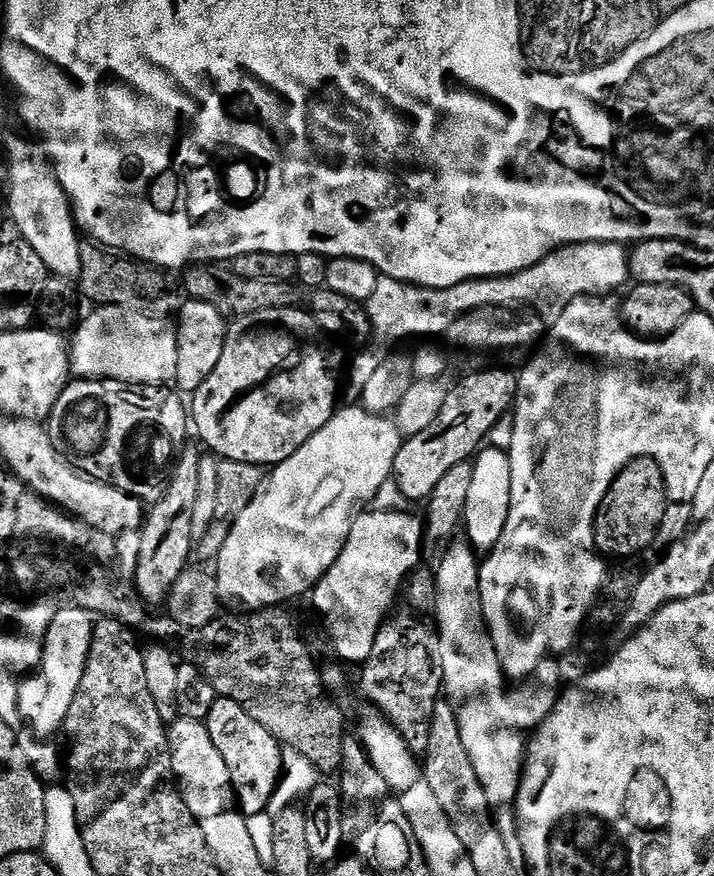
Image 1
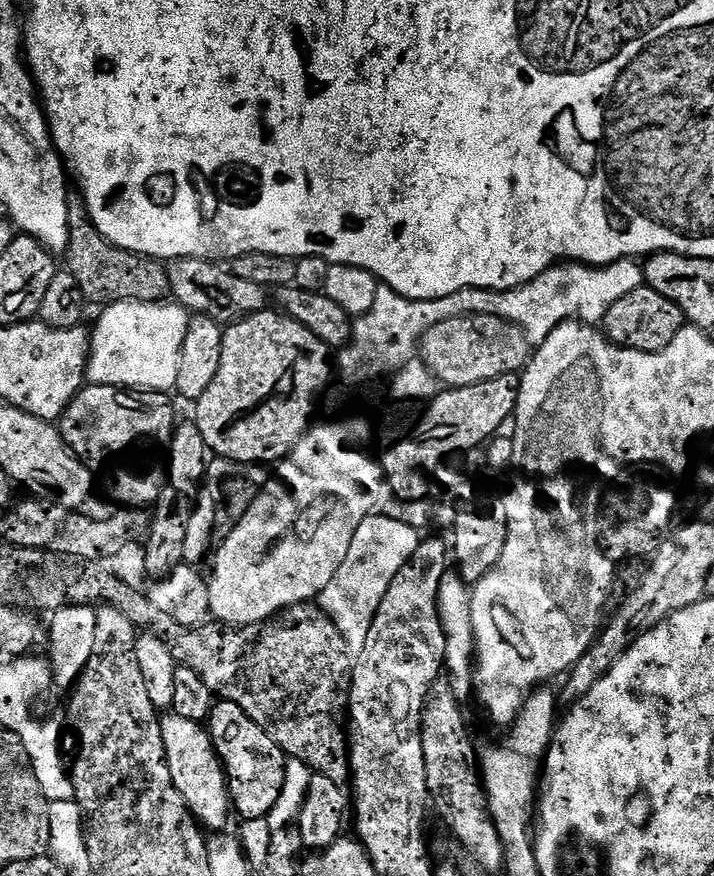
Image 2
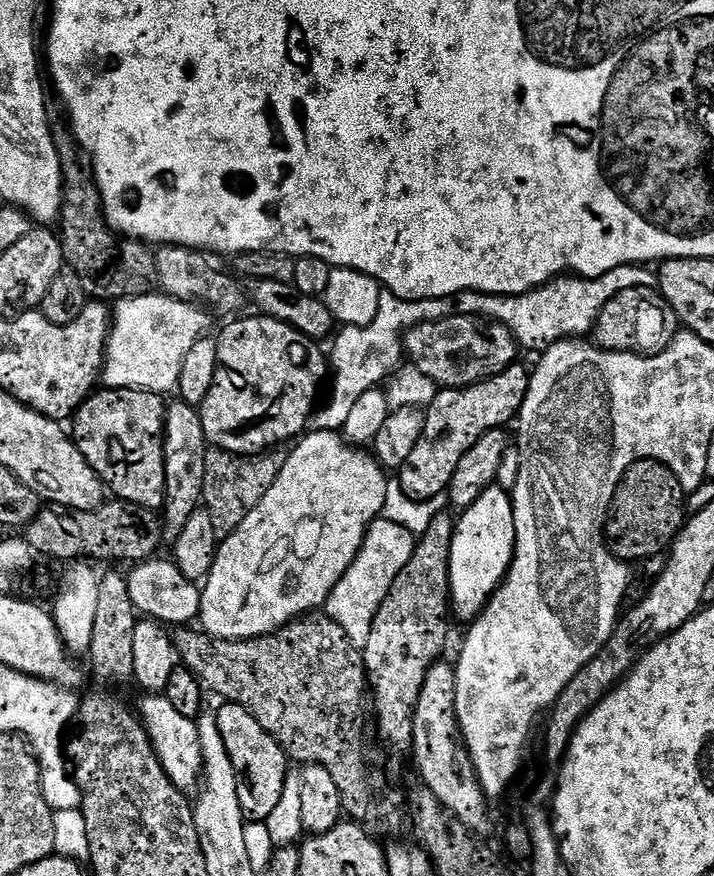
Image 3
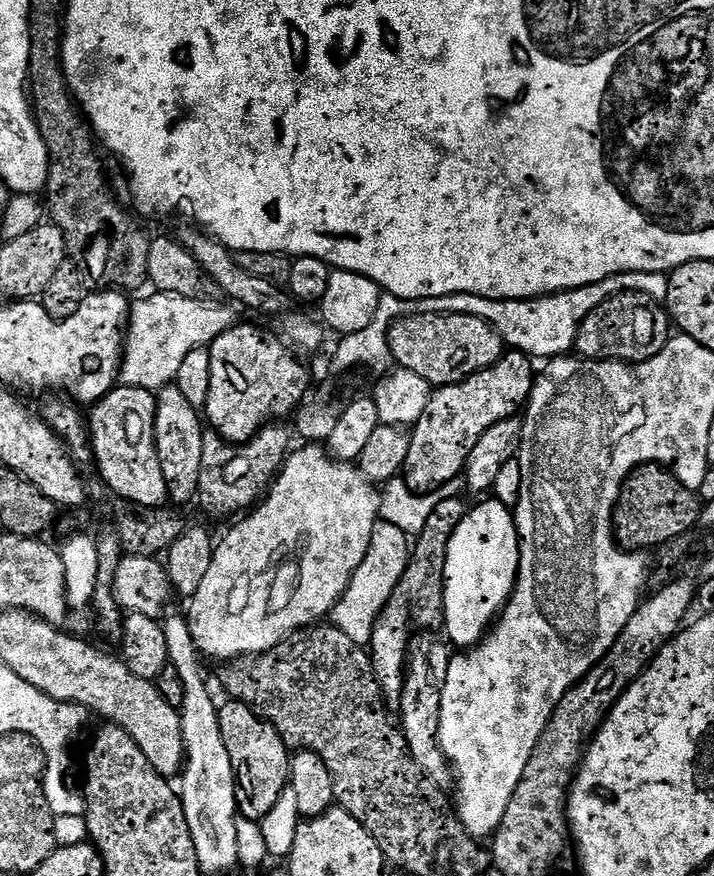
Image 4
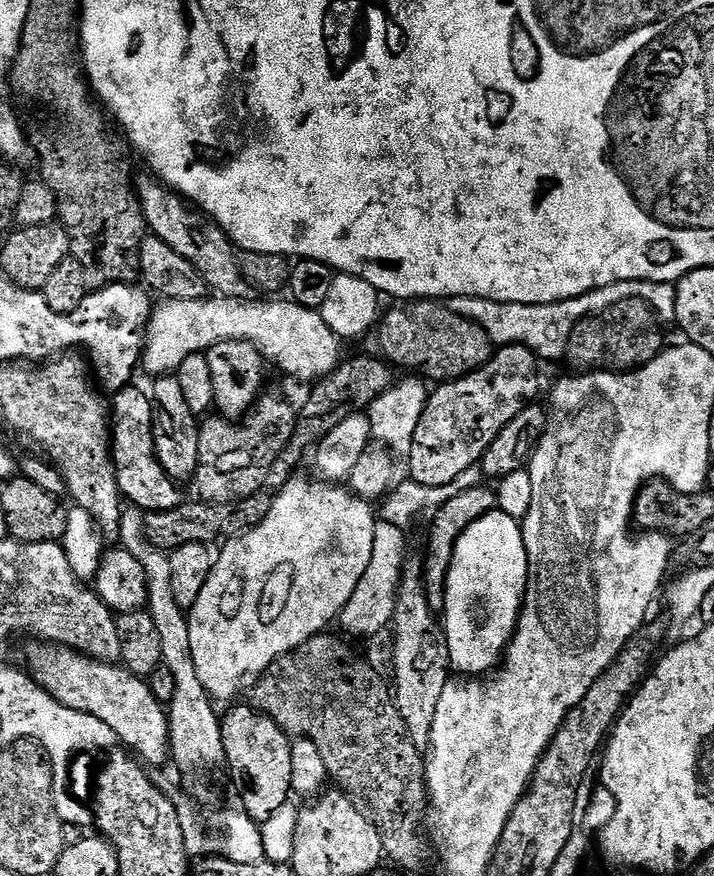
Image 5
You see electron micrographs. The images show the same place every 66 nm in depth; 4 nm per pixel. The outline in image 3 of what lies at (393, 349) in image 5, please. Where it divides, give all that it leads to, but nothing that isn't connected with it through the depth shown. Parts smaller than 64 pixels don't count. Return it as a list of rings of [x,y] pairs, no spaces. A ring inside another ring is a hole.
[[[459,314],[448,316],[444,320],[427,320],[425,324],[410,329],[404,334],[404,351],[407,359],[415,368],[422,370],[426,378],[430,378],[435,384],[444,388],[465,388],[480,380],[489,380],[490,377],[506,370],[518,360],[516,336],[506,325]]]

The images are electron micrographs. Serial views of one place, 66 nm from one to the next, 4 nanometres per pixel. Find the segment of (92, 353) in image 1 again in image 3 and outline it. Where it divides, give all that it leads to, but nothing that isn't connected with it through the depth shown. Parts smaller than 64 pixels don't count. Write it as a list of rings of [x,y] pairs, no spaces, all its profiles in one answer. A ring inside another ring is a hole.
[[[149,294],[115,301],[114,311],[110,316],[108,345],[104,351],[103,387],[139,388],[157,394],[168,394],[171,388],[173,391],[179,385],[182,362],[186,354],[190,354],[190,346],[209,335],[208,320],[210,321],[209,313],[195,308],[193,304],[176,300],[173,296]]]

